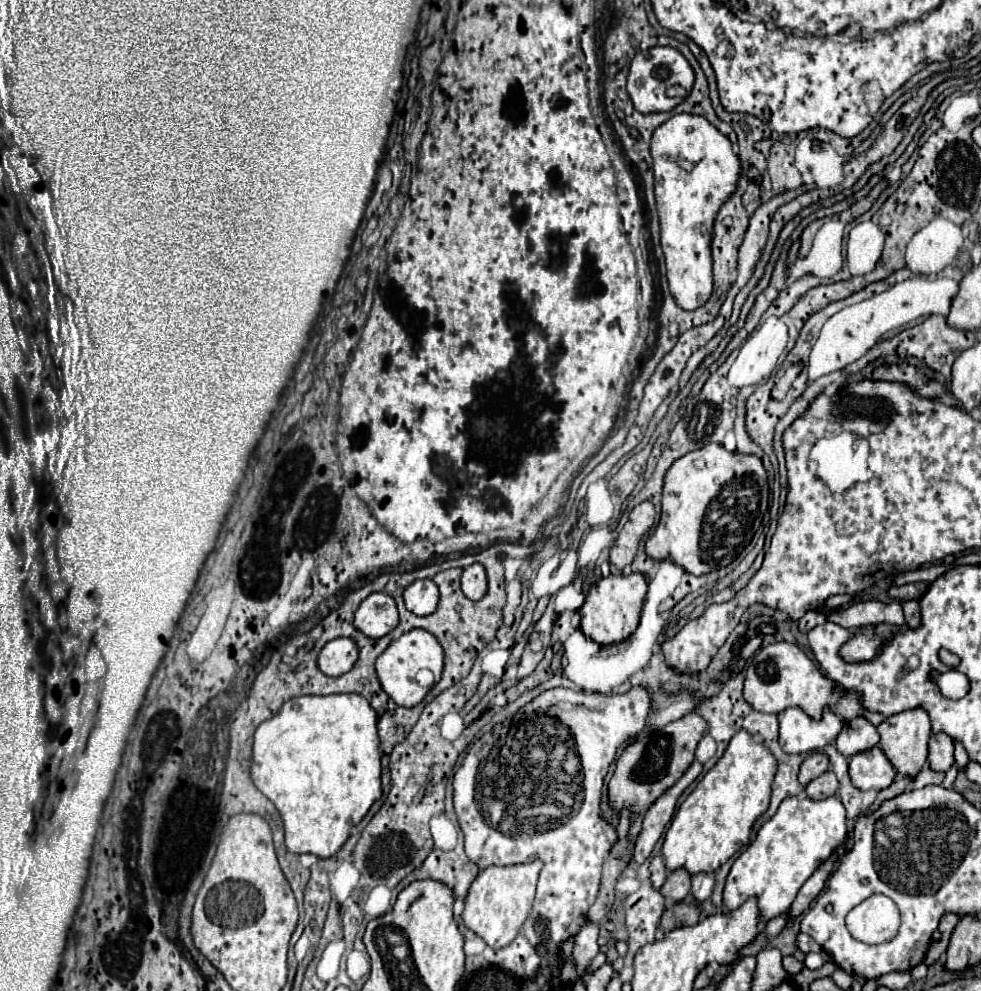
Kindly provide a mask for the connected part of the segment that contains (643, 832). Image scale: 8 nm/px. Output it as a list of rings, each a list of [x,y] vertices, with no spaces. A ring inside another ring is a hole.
[[[694,761],[694,763],[690,765],[690,769],[680,777],[680,781],[678,781],[674,787],[670,787],[670,789],[648,809],[648,813],[646,813],[646,817],[644,817],[644,823],[642,823],[642,829],[640,829],[640,833],[638,833],[636,841],[634,841],[632,859],[634,859],[636,865],[642,865],[642,863],[650,857],[650,853],[652,853],[656,841],[660,839],[664,827],[666,827],[666,825],[670,823],[670,819],[672,819],[676,799],[678,799],[680,793],[700,775],[700,771],[702,771],[702,765],[700,765],[698,761]]]

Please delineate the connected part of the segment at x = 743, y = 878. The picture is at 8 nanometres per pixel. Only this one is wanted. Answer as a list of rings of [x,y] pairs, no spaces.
[[[838,795],[824,801],[812,801],[808,797],[784,799],[776,815],[758,829],[756,839],[732,863],[724,887],[724,907],[734,911],[746,899],[756,897],[760,923],[786,913],[796,899],[798,889],[836,851],[836,847],[844,843],[846,835],[846,809]]]

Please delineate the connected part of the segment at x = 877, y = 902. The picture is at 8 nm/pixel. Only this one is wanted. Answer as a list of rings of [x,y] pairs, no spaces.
[[[872,895],[850,911],[848,925],[854,939],[862,943],[884,943],[898,933],[900,911],[892,899]]]

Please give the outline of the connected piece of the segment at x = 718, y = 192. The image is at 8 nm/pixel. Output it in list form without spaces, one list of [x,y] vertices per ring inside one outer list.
[[[680,113],[662,123],[652,135],[652,159],[654,159],[654,183],[656,183],[656,205],[660,215],[660,235],[662,251],[668,267],[668,285],[676,303],[686,309],[702,307],[712,295],[712,225],[720,205],[736,191],[736,181],[740,179],[740,159],[732,149],[732,141],[722,135],[708,119],[700,115]]]

